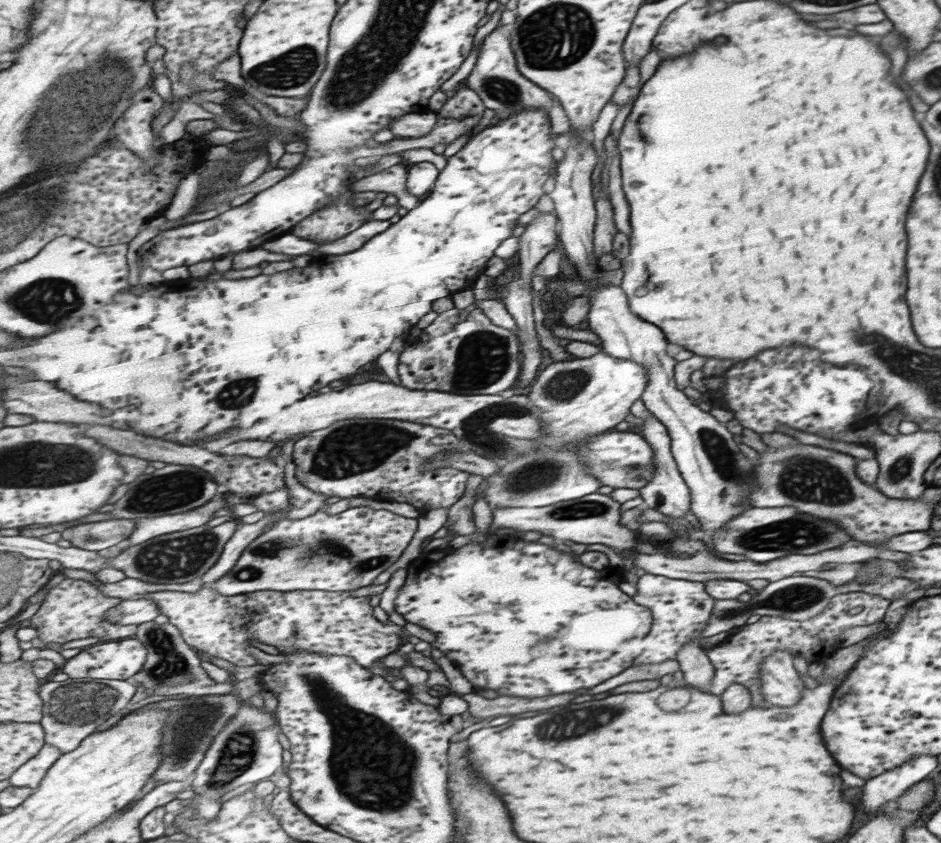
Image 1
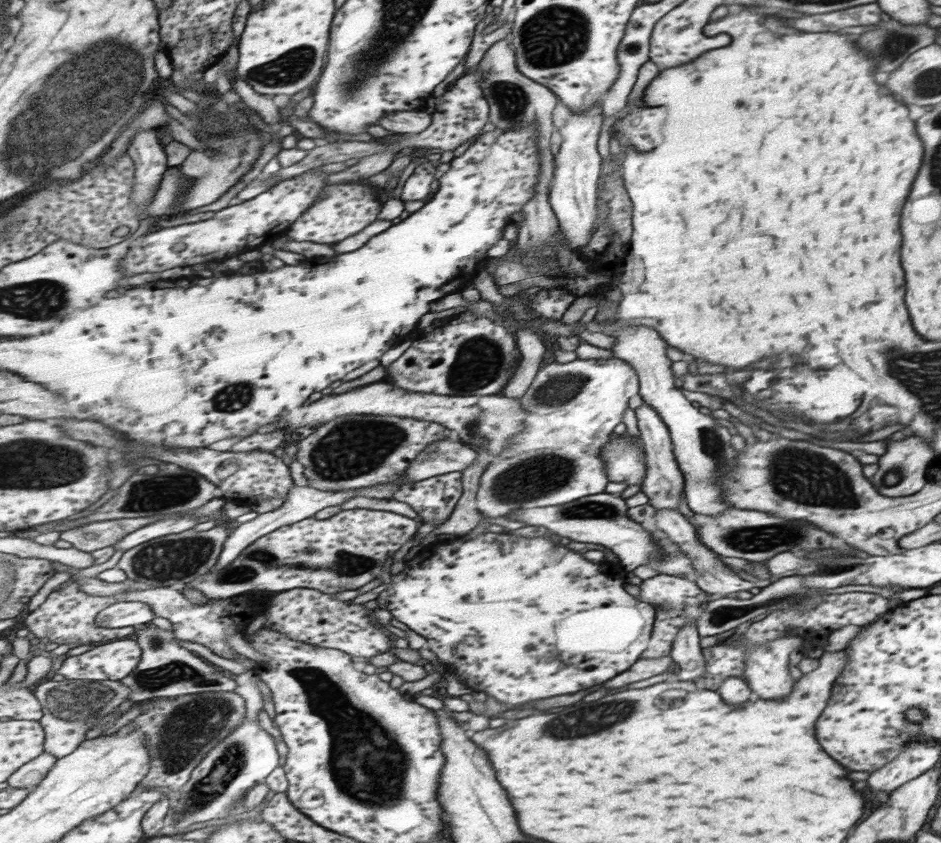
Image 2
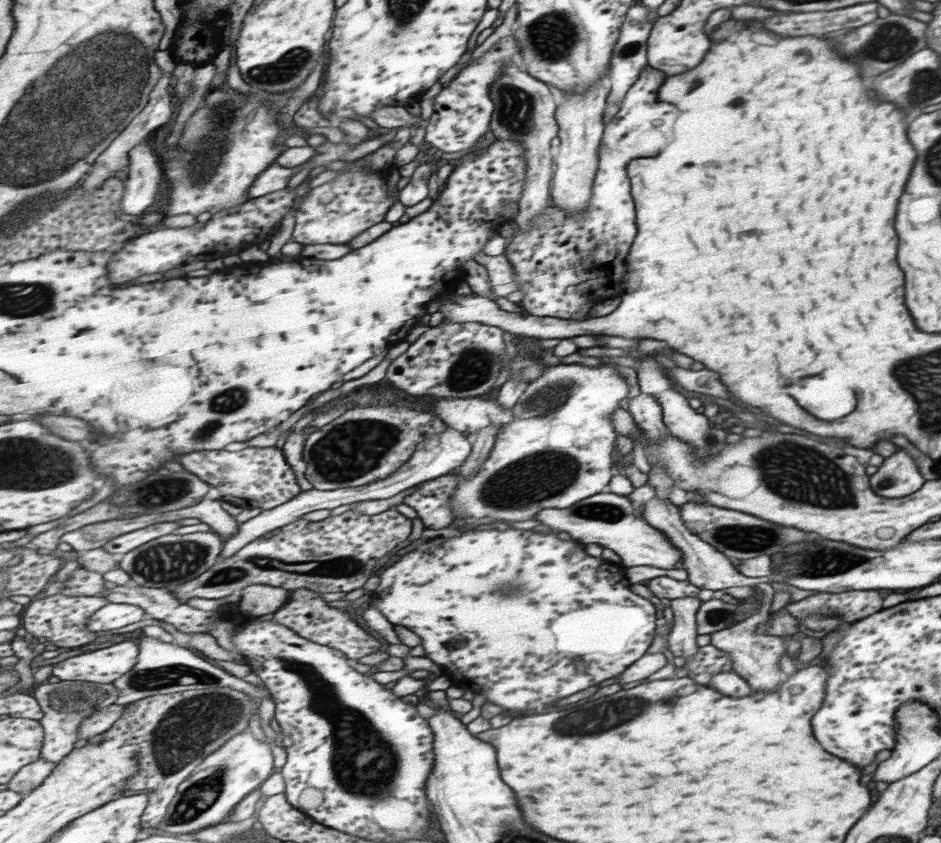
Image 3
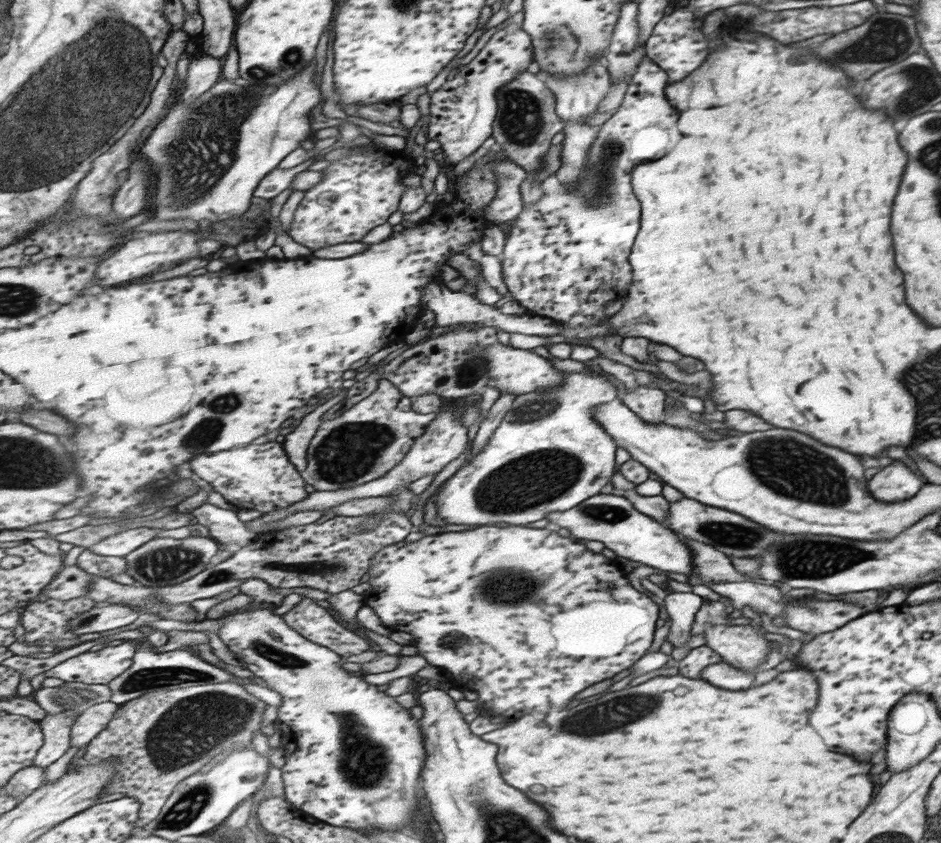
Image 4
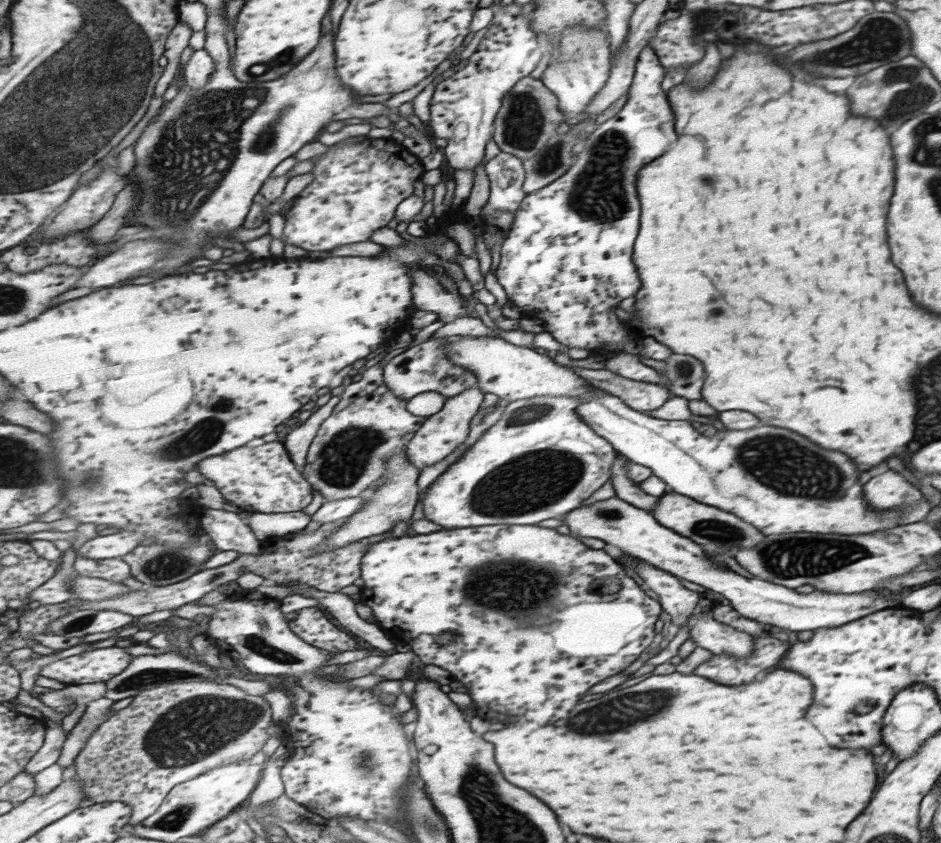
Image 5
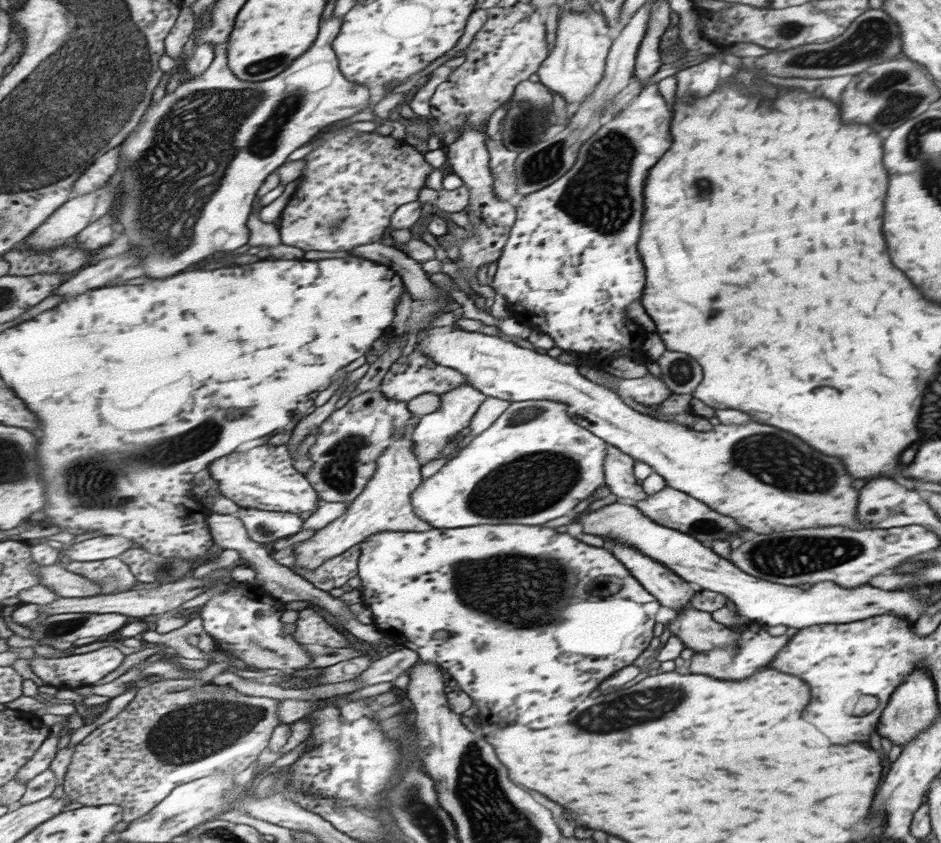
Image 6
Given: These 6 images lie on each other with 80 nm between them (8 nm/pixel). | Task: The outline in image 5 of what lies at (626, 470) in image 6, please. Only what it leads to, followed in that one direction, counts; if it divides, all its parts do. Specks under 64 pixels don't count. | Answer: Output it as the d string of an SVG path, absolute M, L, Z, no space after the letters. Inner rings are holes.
M617 454L611 463L611 484L614 490L614 496L623 499L624 502L632 506L639 507L643 511L651 513L653 507L657 505L658 496L649 496L645 494L637 485L629 481L625 473L627 460L618 459Z

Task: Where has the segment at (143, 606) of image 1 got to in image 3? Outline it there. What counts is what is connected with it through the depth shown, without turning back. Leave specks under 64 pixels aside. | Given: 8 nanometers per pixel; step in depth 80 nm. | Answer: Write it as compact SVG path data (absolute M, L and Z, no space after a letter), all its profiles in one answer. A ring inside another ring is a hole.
M109 603L98 610L89 619L88 627L91 632L117 630L127 624L135 624L148 617L144 608L137 605Z

